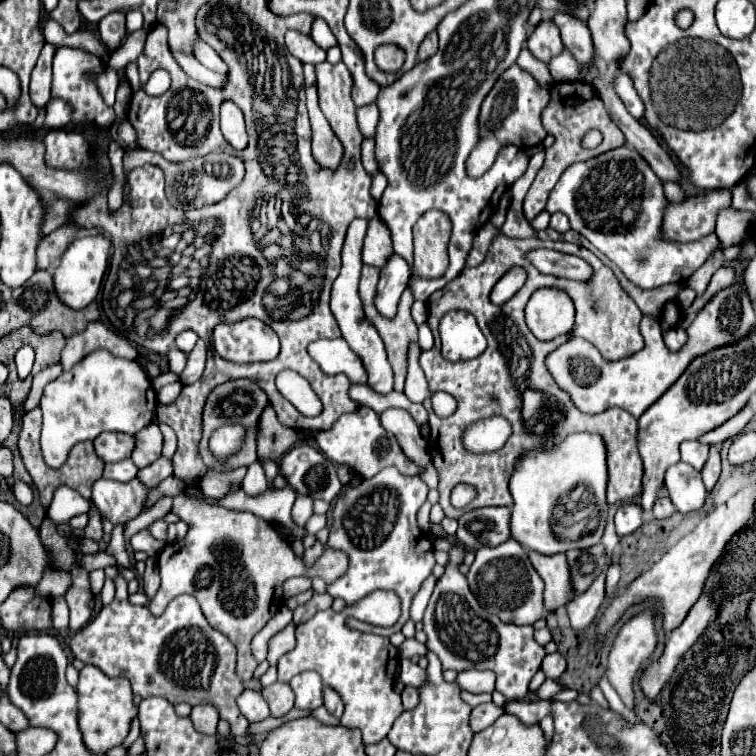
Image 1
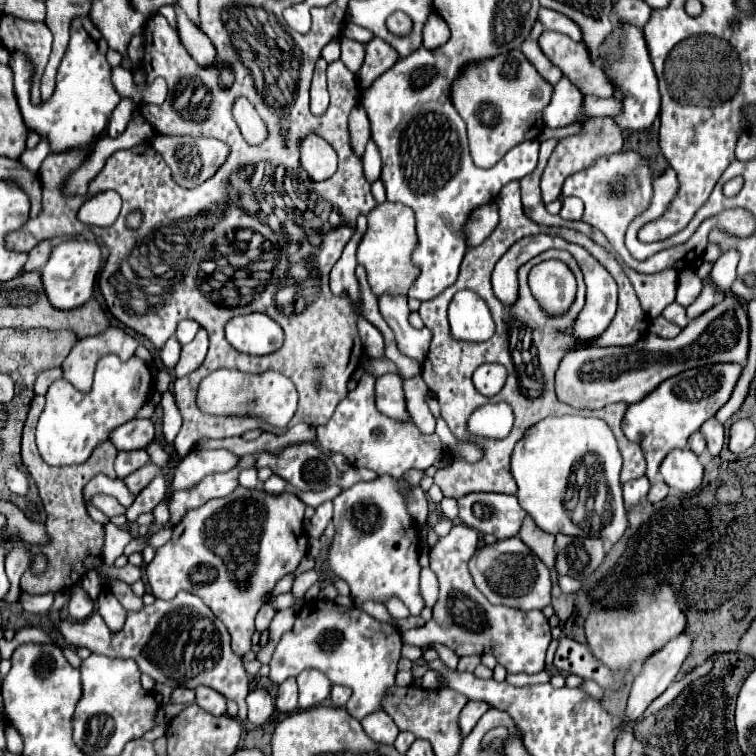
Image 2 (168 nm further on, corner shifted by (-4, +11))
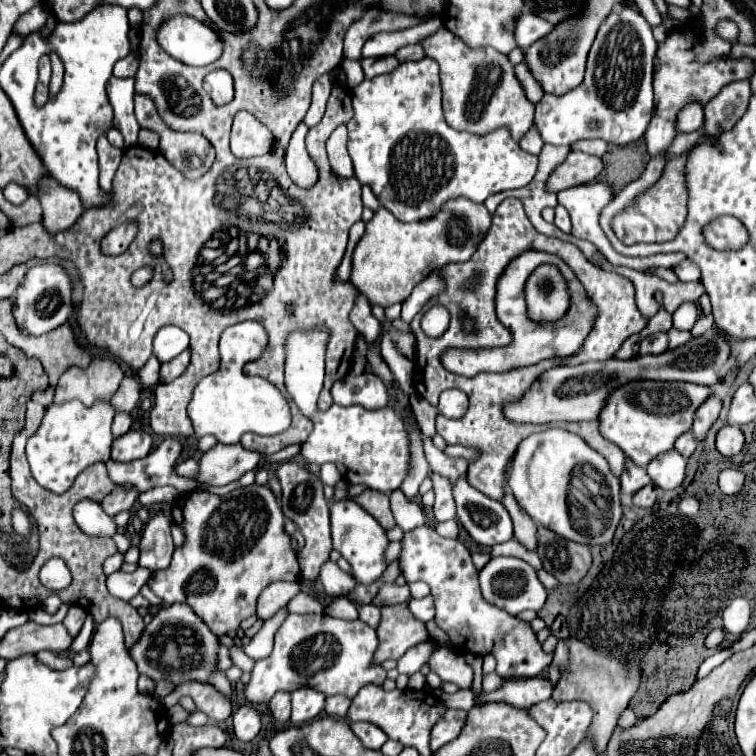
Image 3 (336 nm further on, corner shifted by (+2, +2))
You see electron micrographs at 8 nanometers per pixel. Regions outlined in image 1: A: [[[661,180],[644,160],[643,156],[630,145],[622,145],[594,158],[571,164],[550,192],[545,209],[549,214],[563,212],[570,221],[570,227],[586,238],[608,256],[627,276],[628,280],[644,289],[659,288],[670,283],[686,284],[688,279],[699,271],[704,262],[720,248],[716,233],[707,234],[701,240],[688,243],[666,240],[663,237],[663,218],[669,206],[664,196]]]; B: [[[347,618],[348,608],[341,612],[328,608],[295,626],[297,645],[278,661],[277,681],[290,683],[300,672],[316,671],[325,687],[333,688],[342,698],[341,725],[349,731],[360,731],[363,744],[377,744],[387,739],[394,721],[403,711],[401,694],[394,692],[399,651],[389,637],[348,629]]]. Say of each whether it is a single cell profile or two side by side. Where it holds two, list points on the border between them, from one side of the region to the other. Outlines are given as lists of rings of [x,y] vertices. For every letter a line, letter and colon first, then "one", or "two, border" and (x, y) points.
A: one
B: one

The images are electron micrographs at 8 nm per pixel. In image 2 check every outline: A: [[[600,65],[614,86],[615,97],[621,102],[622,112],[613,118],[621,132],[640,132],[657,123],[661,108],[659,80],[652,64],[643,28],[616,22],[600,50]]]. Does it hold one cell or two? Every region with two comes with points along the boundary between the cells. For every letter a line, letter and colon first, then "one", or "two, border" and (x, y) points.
A: one

